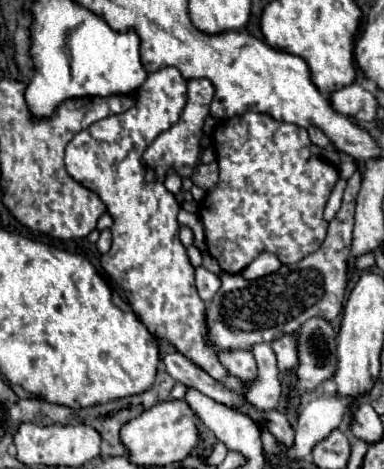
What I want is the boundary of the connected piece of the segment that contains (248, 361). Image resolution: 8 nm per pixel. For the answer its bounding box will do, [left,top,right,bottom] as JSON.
[218,349,256,383]

